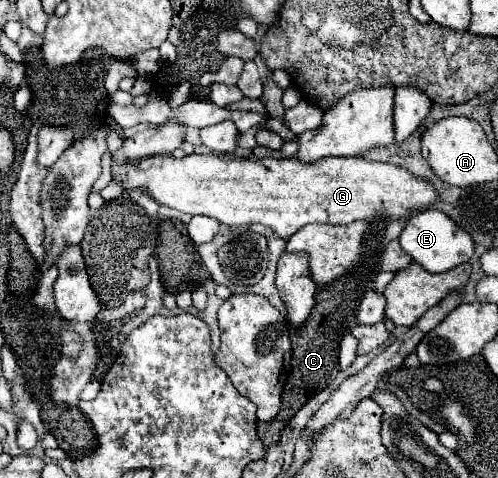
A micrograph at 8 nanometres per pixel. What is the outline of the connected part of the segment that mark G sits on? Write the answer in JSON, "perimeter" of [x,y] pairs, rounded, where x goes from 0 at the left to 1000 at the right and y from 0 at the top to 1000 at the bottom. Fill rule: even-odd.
{"perimeter":[[[343,324],[291,328],[259,341],[223,337],[227,379],[243,383],[251,400],[287,395],[295,400],[319,429],[335,429],[363,446],[380,450],[420,450],[440,467],[480,475],[528,467],[548,479],[564,500],[580,500],[616,467],[665,467],[665,471],[697,471],[709,462],[741,462],[749,450],[773,450],[777,458],[801,458],[821,450],[825,441],[845,441],[849,429],[873,425],[878,404],[865,383],[821,366],[821,358],[805,349],[789,349],[777,341],[757,341],[725,328],[653,328],[629,341],[596,337],[596,333],[548,333],[548,328],[500,328],[484,333],[476,324],[371,324],[367,333],[351,333]]]}

